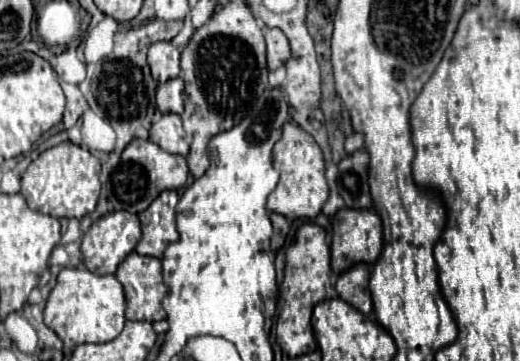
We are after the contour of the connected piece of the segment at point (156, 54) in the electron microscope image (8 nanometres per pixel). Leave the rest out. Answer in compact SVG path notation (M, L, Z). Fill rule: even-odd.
M156 42L148 48L148 64L156 82L166 82L180 74L180 50L172 42Z

